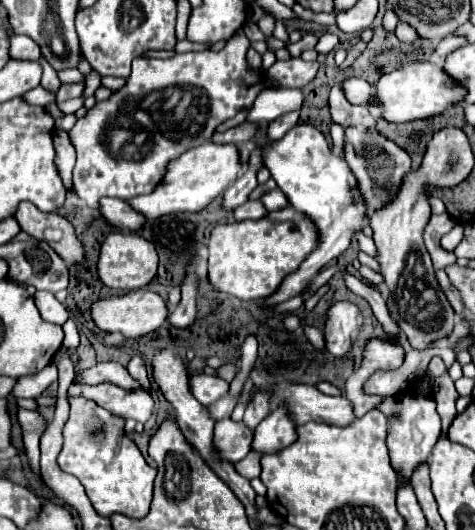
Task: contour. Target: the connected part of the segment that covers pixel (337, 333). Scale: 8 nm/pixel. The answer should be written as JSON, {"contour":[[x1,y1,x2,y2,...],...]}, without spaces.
{"contour":[[337,302,329,310,329,322,325,328,327,350,335,358,343,358,351,350,351,332,357,330,359,310,351,302]]}

